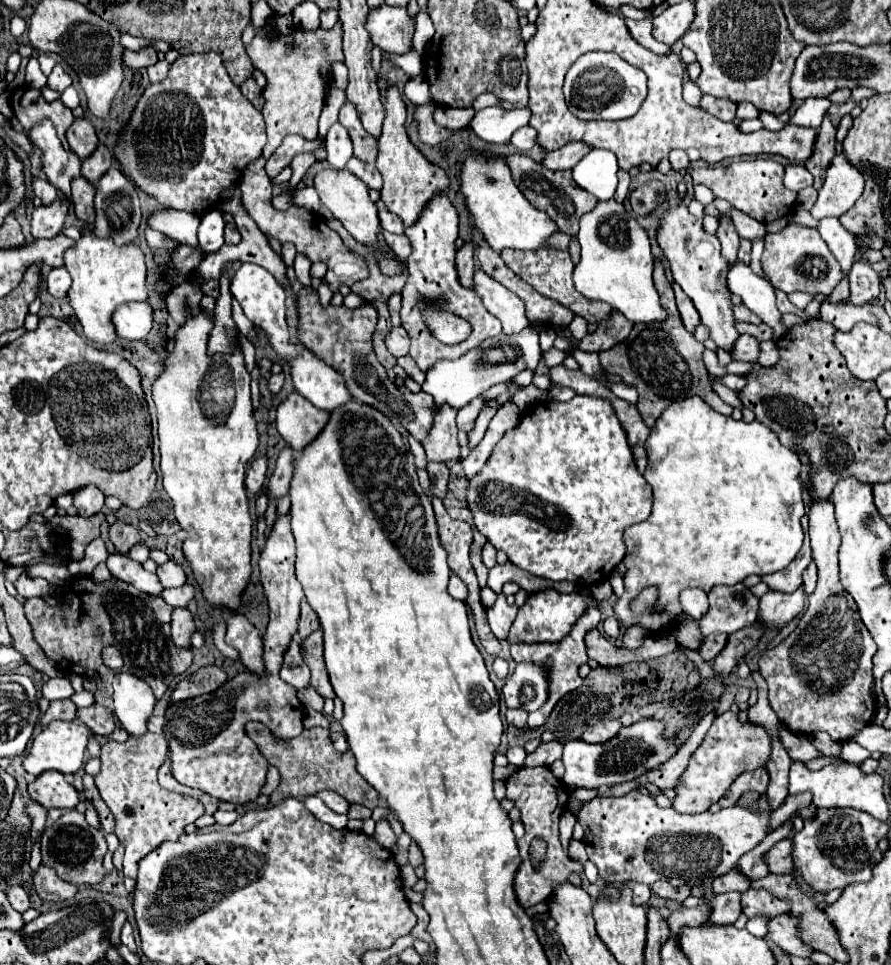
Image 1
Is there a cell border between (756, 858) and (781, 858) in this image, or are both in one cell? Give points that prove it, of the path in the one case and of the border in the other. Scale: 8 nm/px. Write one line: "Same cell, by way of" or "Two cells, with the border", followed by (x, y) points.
Two cells, with the border (770, 872), (769, 866), (765, 861), (765, 855), (779, 841), (788, 838)

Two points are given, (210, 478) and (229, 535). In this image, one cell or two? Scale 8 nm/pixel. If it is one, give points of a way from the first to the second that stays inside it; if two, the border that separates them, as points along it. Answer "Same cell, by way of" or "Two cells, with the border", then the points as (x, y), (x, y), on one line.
Same cell, by way of (215, 528)

